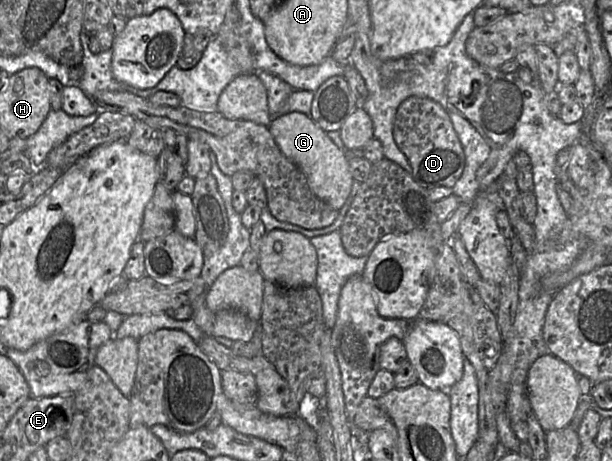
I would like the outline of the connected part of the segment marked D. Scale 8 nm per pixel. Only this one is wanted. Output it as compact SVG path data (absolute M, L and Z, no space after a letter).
M412 96L399 106L393 126L393 137L412 167L414 180L426 189L453 188L465 168L466 158L449 115L436 101Z

